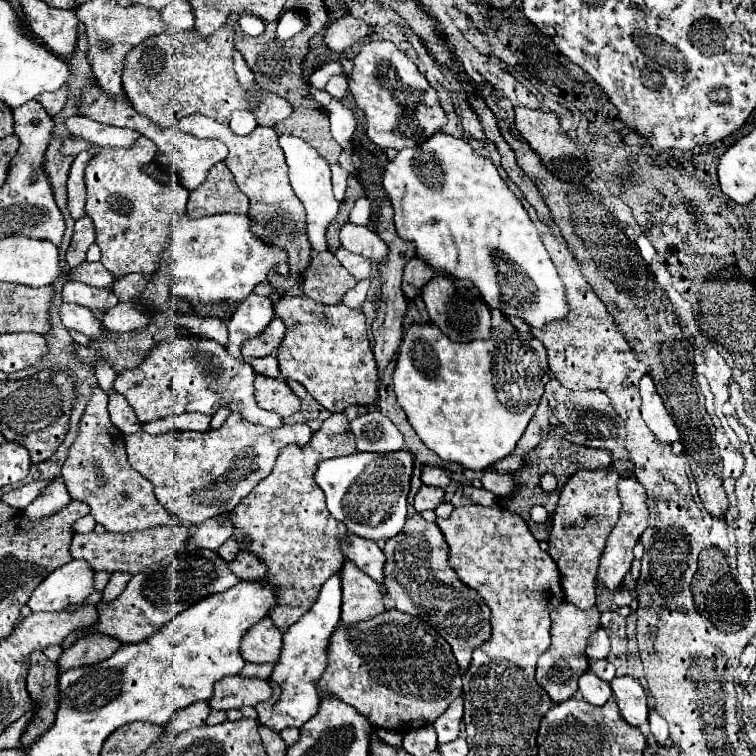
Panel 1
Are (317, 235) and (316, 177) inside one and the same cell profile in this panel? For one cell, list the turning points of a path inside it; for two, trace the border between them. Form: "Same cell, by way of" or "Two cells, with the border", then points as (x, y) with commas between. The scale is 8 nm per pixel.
Same cell, by way of (324, 205)

